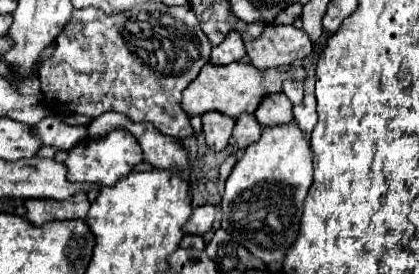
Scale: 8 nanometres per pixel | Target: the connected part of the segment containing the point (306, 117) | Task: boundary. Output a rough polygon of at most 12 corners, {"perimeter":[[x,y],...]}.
{"perimeter":[[315,76],[304,83],[303,102],[293,106],[293,116],[305,134],[317,124]]}

